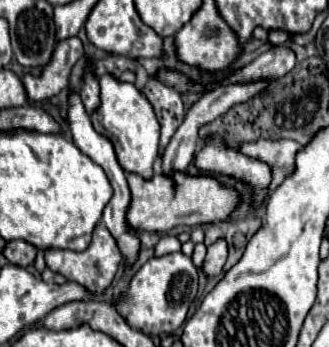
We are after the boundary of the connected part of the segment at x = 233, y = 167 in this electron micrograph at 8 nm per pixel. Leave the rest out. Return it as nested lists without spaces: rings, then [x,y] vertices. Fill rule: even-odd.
[[[211,135],[207,145],[195,155],[193,163],[211,175],[233,175],[239,179],[245,179],[255,187],[255,203],[259,205],[261,199],[267,195],[267,185],[271,181],[271,169],[257,161],[251,159],[235,149],[223,147],[221,139],[217,135]]]

